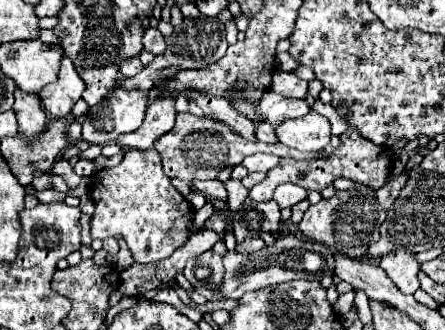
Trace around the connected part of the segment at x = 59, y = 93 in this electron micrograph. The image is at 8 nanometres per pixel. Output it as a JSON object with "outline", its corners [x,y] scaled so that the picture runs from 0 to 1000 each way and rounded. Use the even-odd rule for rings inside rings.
{"outline":[[[146,170],[137,188],[137,212],[124,248],[97,261],[97,273],[88,279],[88,297],[101,321],[101,333],[124,352],[124,358],[151,358],[164,315],[182,297],[191,261],[187,242],[178,236],[178,224],[169,218],[164,188]]]}

